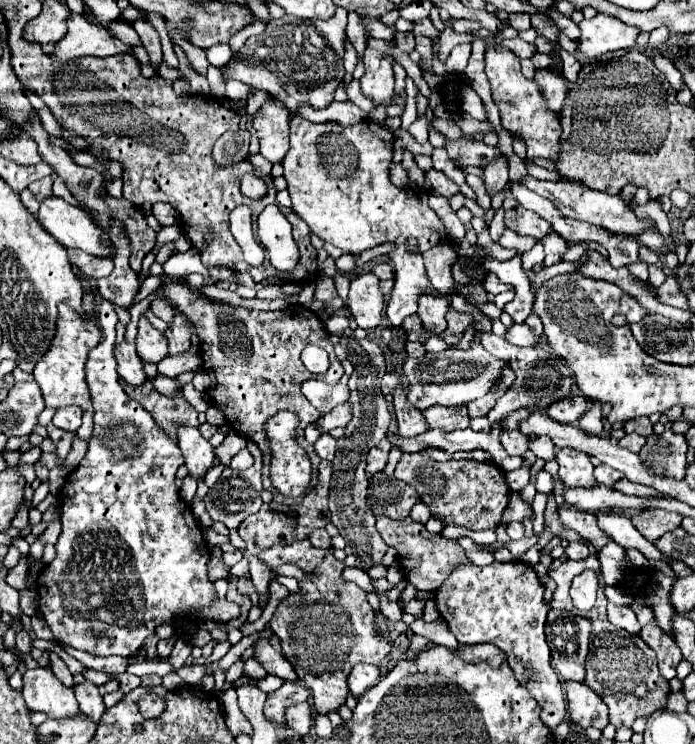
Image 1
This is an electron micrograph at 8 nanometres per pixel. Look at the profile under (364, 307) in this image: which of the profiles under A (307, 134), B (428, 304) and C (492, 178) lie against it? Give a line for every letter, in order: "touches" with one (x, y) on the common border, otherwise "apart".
A: touches (385, 308)
B: apart
C: apart

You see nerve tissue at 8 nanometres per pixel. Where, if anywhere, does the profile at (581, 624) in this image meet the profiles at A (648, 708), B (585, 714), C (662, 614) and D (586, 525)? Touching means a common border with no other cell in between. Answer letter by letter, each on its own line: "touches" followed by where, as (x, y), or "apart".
A: touches (584, 664)
B: touches (574, 681)
C: apart
D: apart

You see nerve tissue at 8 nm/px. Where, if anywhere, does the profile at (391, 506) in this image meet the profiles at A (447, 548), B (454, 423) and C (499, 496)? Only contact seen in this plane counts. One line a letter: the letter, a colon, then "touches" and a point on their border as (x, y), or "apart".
A: touches (392, 518)
B: apart
C: touches (408, 484)

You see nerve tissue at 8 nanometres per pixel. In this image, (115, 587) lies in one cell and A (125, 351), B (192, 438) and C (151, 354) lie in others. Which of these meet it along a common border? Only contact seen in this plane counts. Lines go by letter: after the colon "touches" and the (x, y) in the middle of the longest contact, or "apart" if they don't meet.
A: touches (116, 361)
B: touches (181, 452)
C: apart

